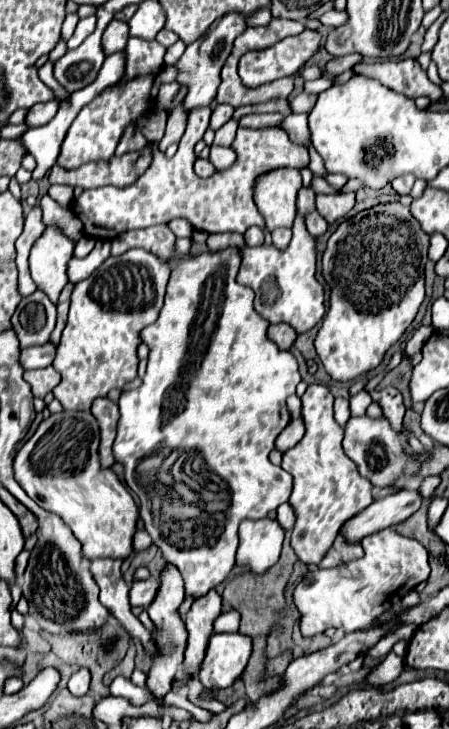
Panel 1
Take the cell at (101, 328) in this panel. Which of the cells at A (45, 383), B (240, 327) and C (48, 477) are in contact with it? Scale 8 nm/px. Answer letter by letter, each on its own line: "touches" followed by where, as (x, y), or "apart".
A: touches (59, 374)
B: touches (160, 308)
C: touches (76, 410)

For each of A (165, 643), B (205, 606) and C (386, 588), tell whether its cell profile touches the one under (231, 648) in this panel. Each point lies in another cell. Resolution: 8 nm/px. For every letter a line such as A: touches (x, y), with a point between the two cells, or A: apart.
A: apart
B: touches (204, 653)
C: apart

